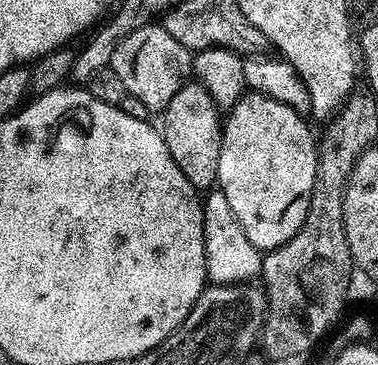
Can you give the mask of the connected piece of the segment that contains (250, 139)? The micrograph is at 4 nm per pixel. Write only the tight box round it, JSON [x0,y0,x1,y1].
[217,92,318,253]

